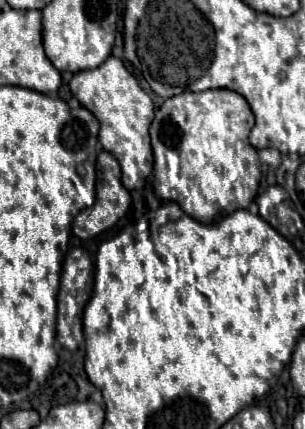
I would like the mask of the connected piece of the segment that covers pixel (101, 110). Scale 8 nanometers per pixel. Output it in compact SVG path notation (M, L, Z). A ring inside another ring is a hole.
M110 55L100 67L78 71L70 81L72 95L94 113L100 121L100 143L112 153L122 169L122 183L126 189L142 189L146 179L152 175L154 159L150 147L150 123L154 119L154 103L150 95L138 85L138 81L124 67L122 59Z

